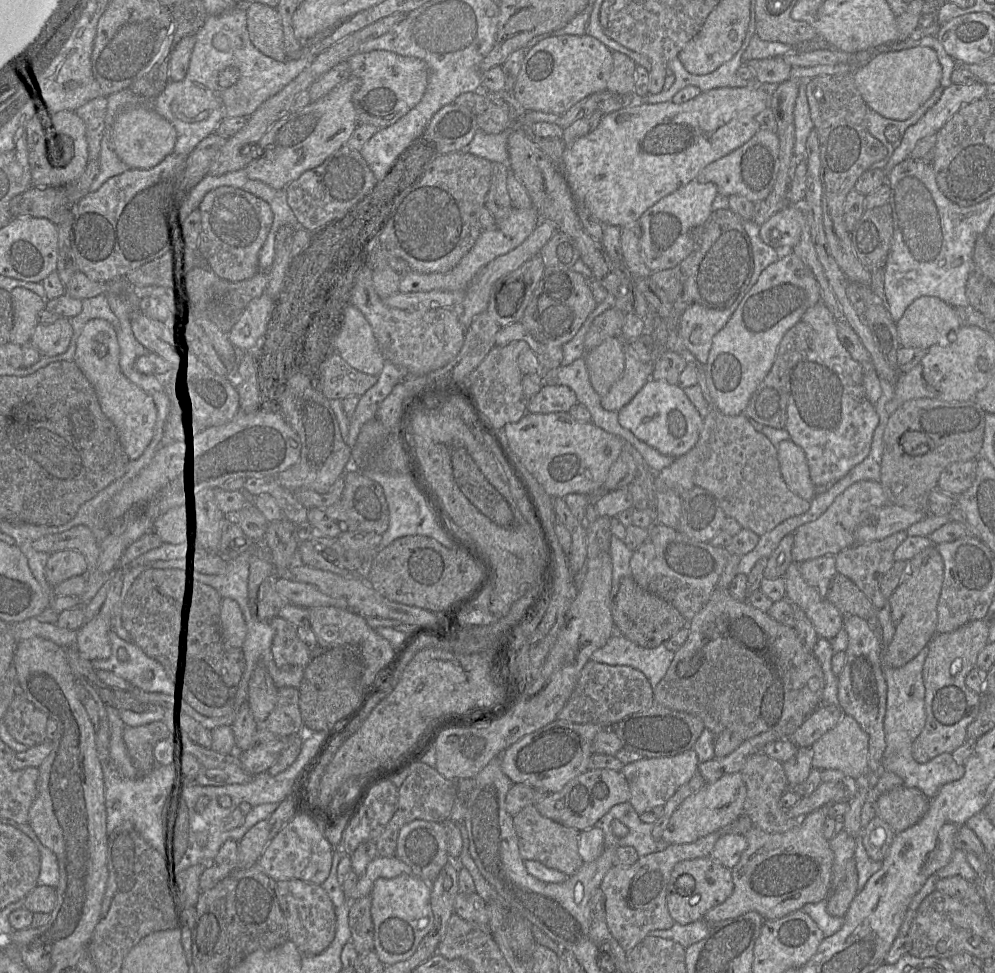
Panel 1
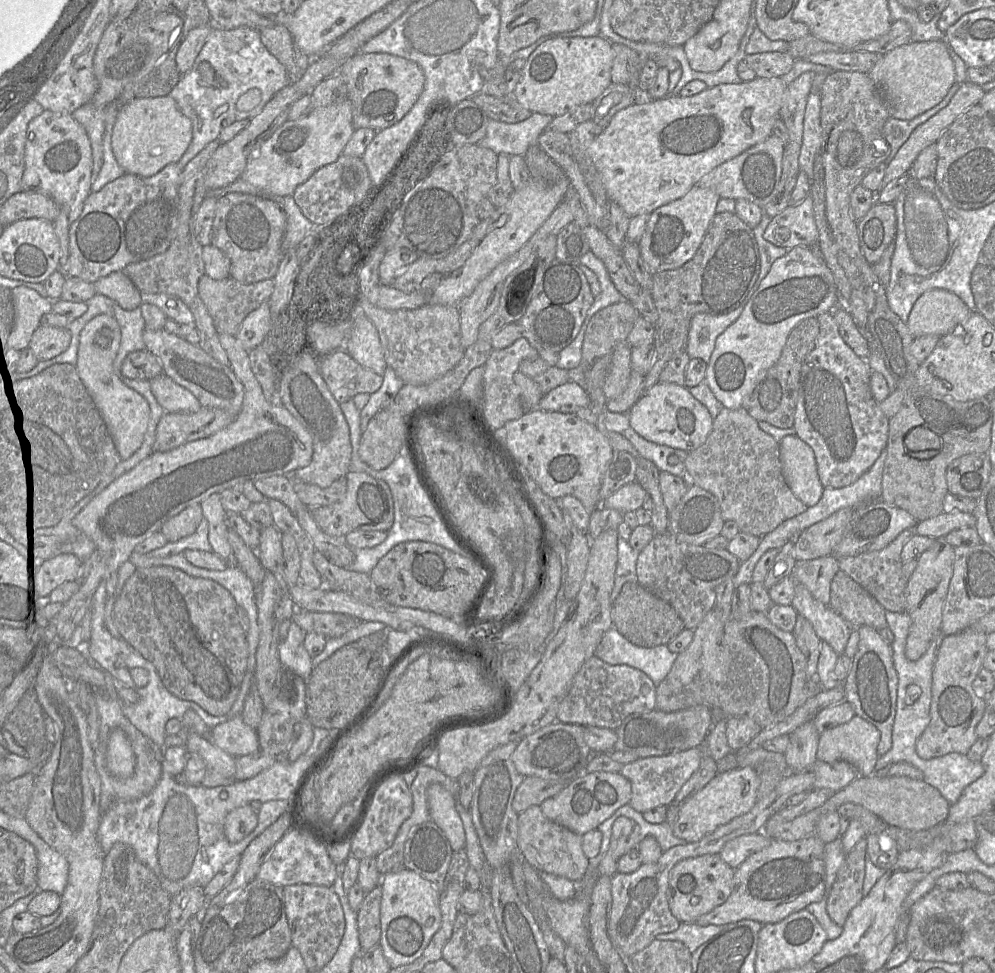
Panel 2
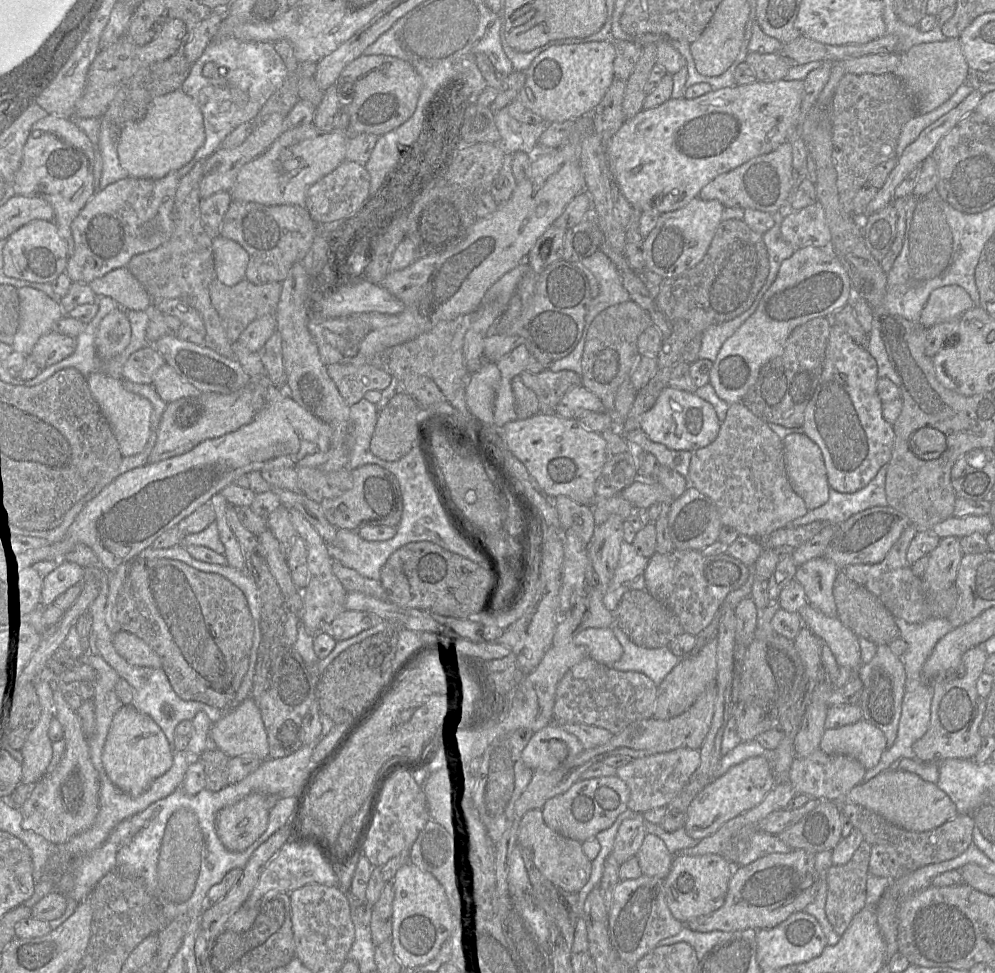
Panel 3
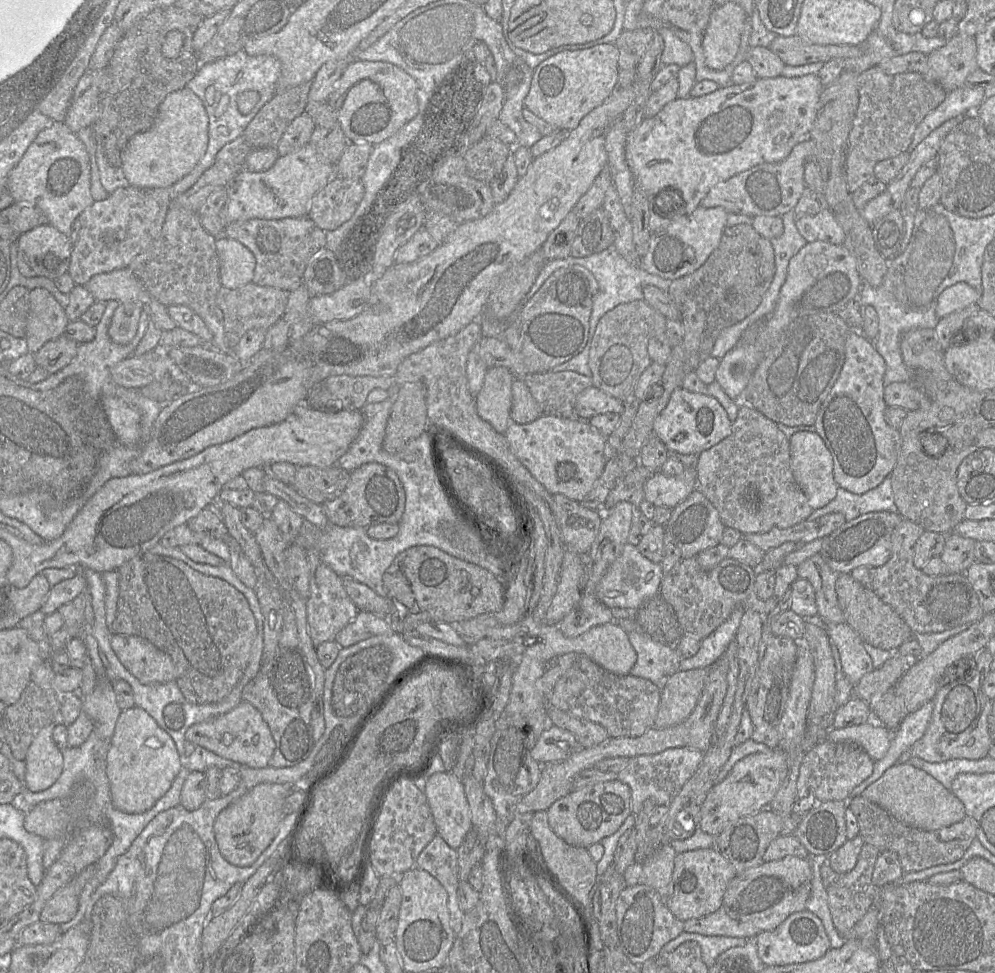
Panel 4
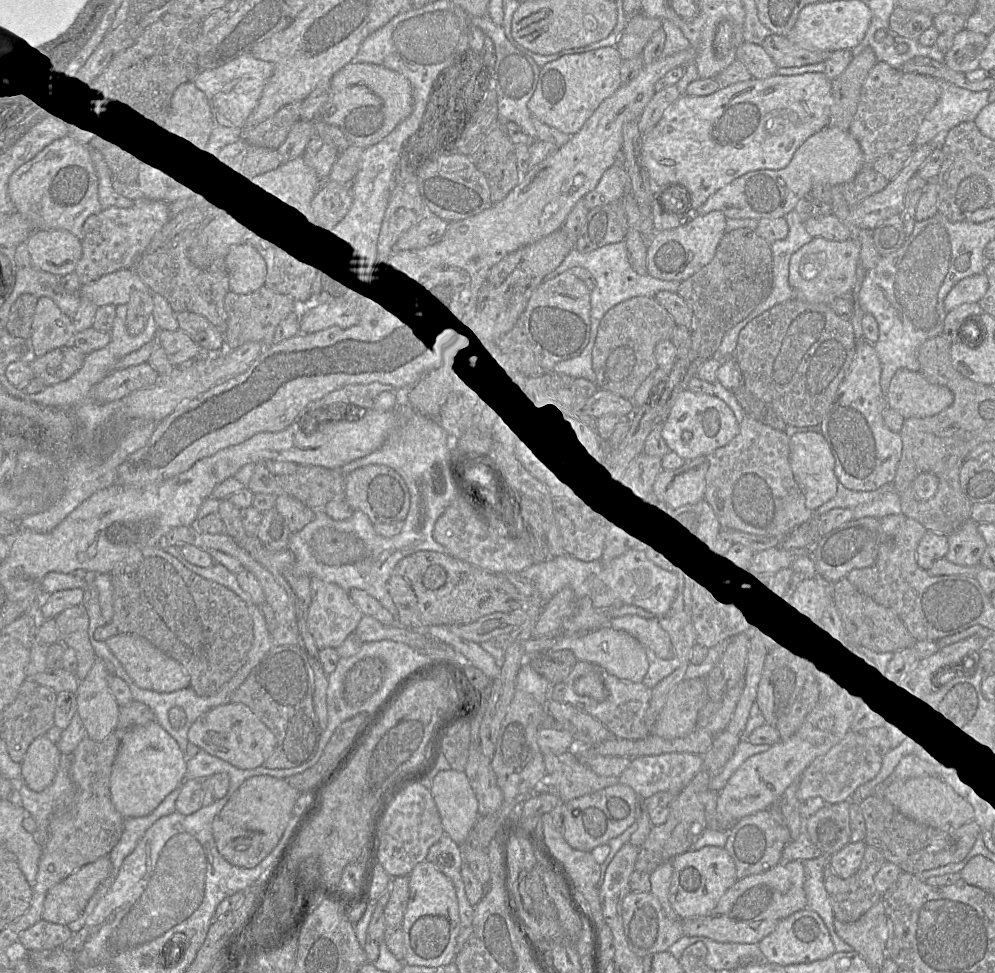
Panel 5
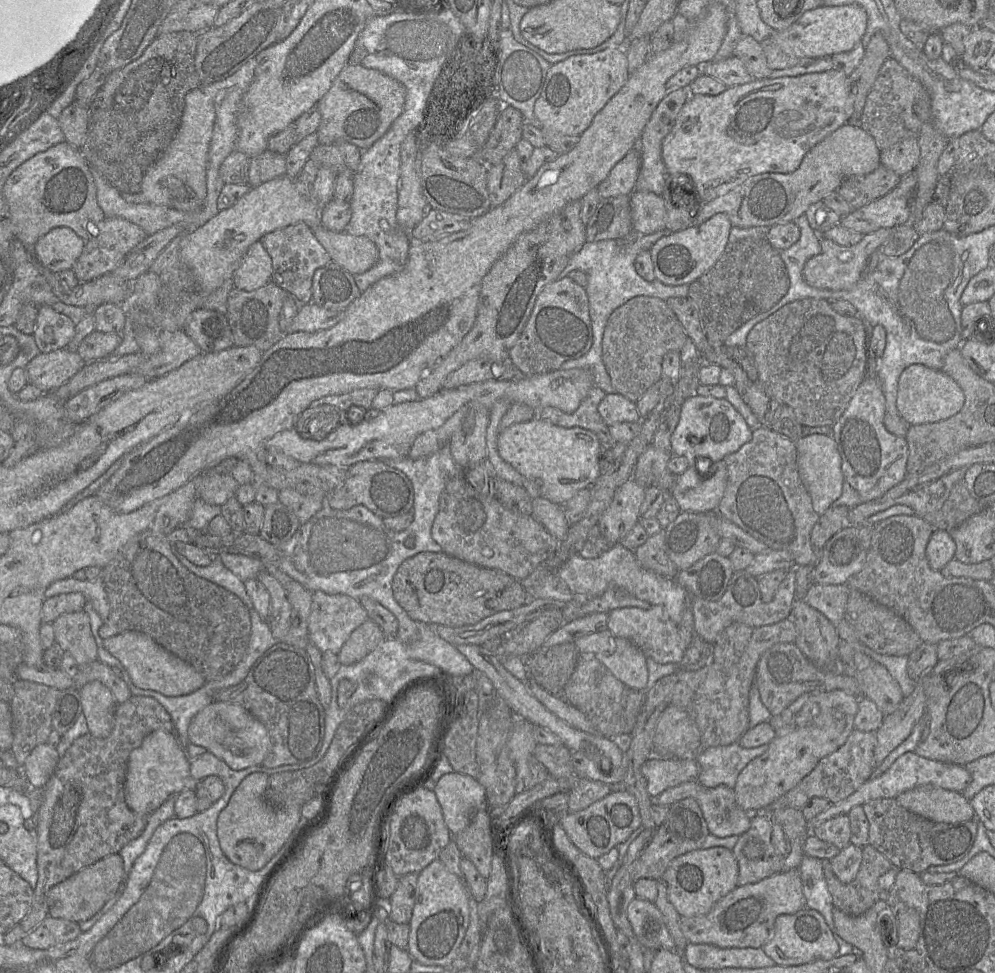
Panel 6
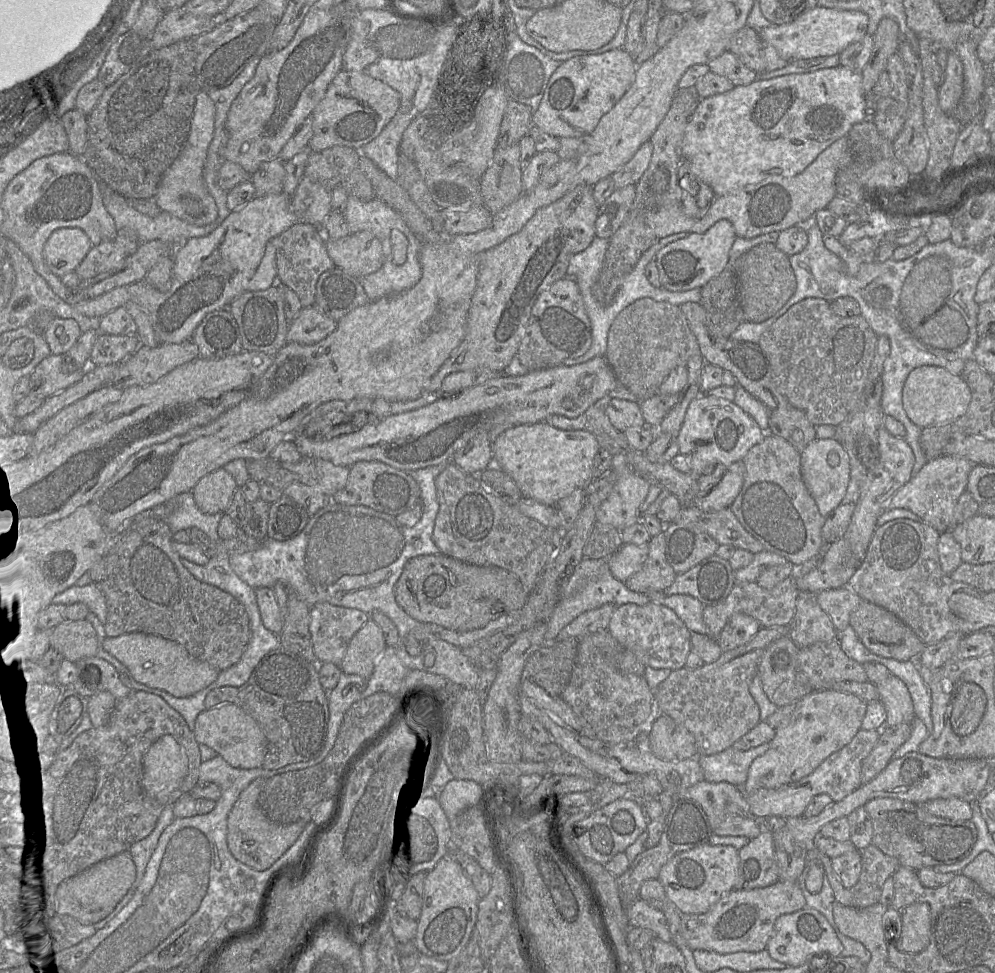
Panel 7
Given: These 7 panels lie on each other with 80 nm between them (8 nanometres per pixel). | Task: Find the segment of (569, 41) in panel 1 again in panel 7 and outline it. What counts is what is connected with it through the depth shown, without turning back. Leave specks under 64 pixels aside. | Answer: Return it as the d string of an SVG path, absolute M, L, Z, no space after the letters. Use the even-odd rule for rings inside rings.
M624 48L562 62L547 83L539 107L532 116L532 124L556 138L589 135L632 85L636 68L632 56Z

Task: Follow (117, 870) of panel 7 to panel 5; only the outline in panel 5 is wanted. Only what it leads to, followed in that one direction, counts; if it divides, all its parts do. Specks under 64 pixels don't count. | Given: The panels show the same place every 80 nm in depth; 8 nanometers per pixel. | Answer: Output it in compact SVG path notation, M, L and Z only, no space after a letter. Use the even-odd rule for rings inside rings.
M105 855L52 887L44 900L42 920L68 925L78 919L111 871L111 860Z

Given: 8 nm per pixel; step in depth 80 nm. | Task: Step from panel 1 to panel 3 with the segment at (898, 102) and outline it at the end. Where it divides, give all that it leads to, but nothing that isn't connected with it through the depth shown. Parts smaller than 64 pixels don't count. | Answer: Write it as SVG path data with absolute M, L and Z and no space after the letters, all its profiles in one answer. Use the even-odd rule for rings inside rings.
M959 39L913 46L901 54L895 76L900 78L913 97L918 114L927 114L946 102L973 75L962 52Z

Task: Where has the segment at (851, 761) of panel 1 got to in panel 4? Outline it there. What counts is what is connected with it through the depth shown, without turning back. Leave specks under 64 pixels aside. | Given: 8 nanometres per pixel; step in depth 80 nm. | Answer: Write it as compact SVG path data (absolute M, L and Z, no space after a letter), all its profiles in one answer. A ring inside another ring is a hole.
M869 721L845 728L831 728L826 740L853 743L865 750L874 761L879 761L889 748L891 736L892 732L887 728Z

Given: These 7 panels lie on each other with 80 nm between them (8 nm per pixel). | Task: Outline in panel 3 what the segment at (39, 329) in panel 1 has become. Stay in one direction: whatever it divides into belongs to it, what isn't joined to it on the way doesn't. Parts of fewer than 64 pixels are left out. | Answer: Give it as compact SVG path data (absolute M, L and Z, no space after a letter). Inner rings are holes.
M53 330L39 338L31 354L43 370L68 357L75 349L76 338Z

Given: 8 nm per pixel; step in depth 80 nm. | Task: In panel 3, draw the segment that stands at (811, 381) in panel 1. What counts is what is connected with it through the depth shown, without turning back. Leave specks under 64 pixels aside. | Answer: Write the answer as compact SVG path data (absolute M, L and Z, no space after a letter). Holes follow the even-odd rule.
M833 322L822 372L814 395L805 409L802 428L803 433L814 441L822 452L830 488L842 493L853 493L864 488L891 459L895 436L892 425L882 416L883 403L877 392L878 379L877 362L869 351L856 344L840 325Z

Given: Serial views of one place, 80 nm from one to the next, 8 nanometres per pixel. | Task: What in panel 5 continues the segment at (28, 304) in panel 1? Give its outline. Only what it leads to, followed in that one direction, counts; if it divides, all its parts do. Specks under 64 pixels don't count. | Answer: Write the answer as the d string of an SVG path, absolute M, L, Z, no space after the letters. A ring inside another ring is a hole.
M51 298L37 299L30 335L36 357L70 344L75 333L72 319Z

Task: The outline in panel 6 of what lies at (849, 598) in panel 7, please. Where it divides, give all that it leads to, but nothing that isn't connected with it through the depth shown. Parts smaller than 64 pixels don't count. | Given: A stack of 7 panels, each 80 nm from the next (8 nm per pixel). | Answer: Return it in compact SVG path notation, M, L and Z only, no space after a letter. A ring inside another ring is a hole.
M811 583L803 600L825 615L833 625L845 618L850 593L848 584L832 585Z

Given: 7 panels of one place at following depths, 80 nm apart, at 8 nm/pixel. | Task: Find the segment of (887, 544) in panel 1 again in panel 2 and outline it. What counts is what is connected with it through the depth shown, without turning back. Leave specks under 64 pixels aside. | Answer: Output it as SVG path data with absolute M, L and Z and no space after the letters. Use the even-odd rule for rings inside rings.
M906 529L881 550L842 557L838 559L839 569L861 585L886 611L904 613L908 578L902 573L903 562L900 555L903 546L914 534L913 529Z

